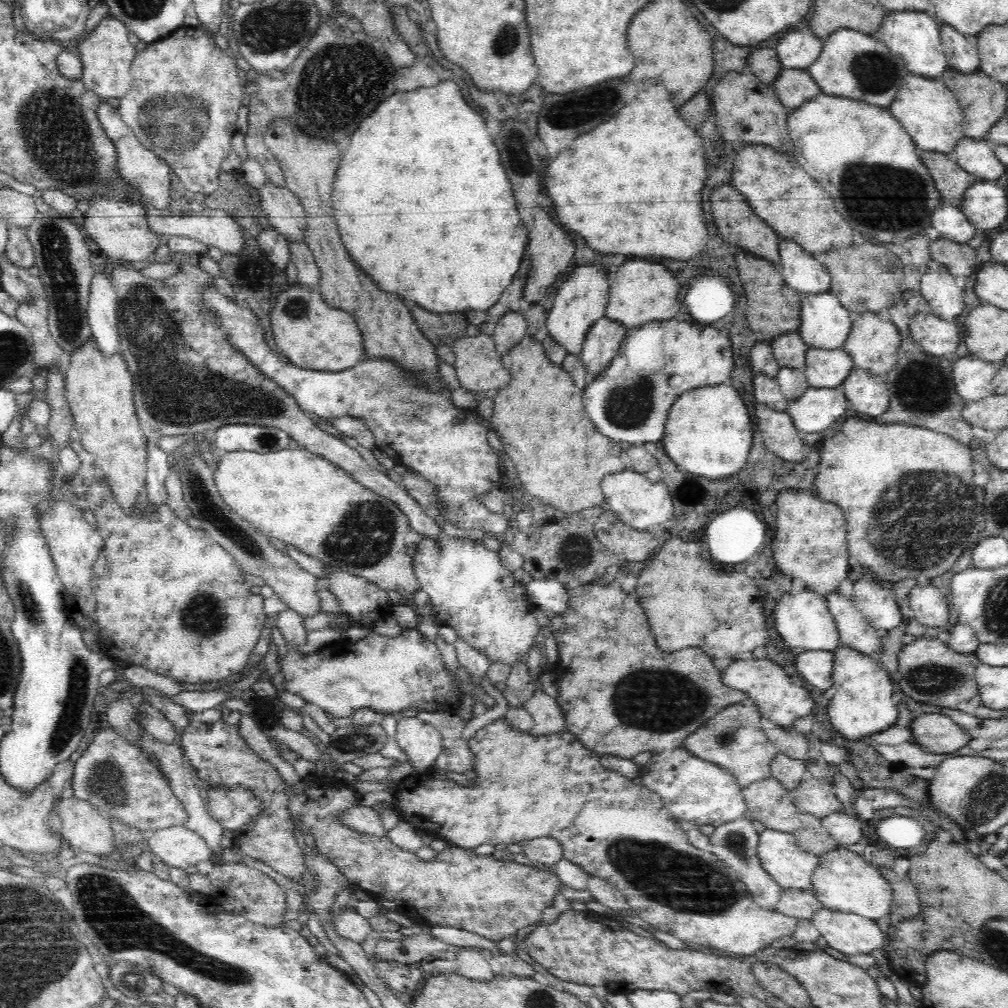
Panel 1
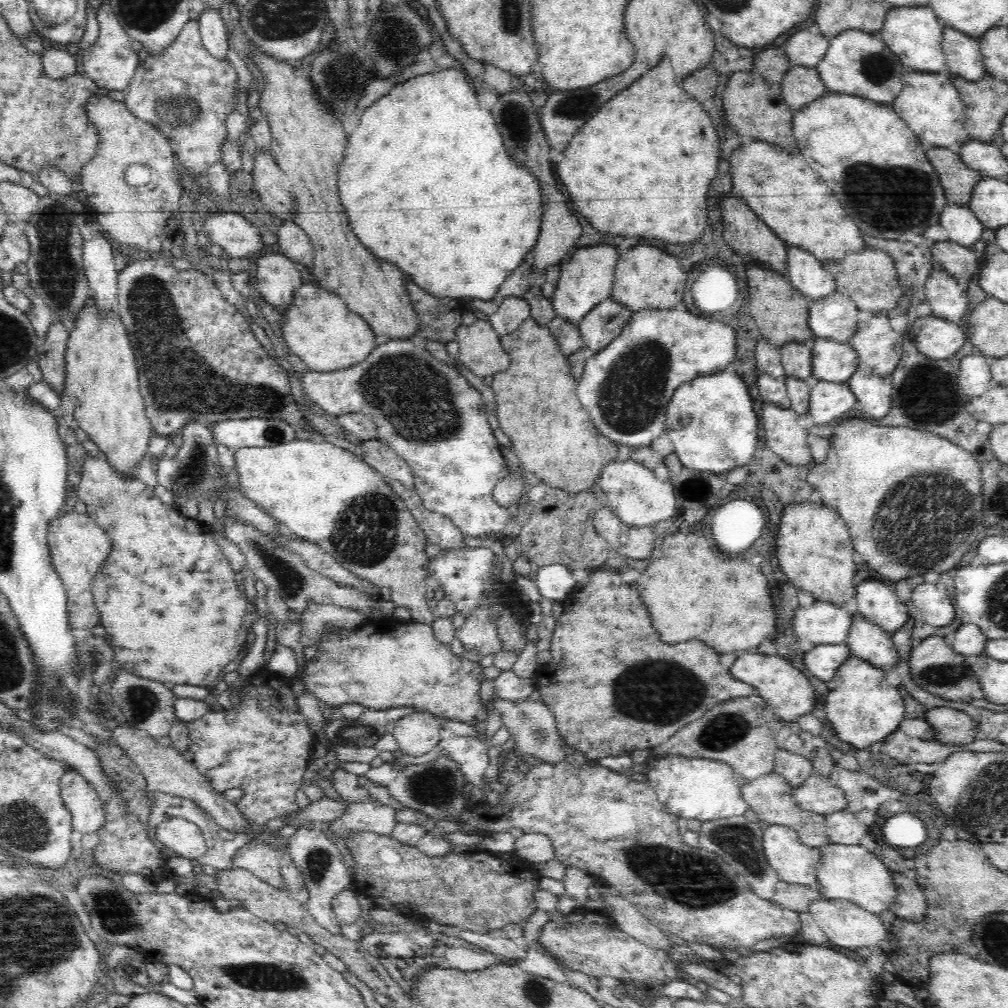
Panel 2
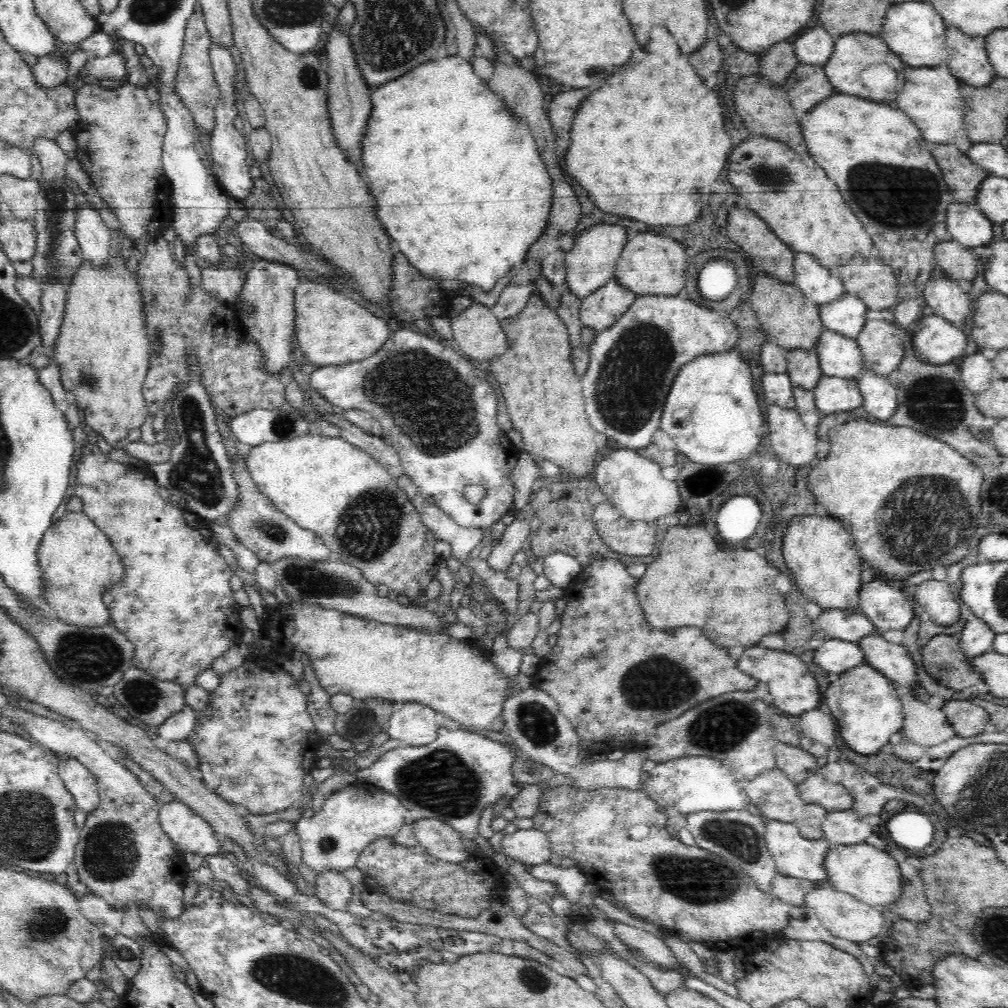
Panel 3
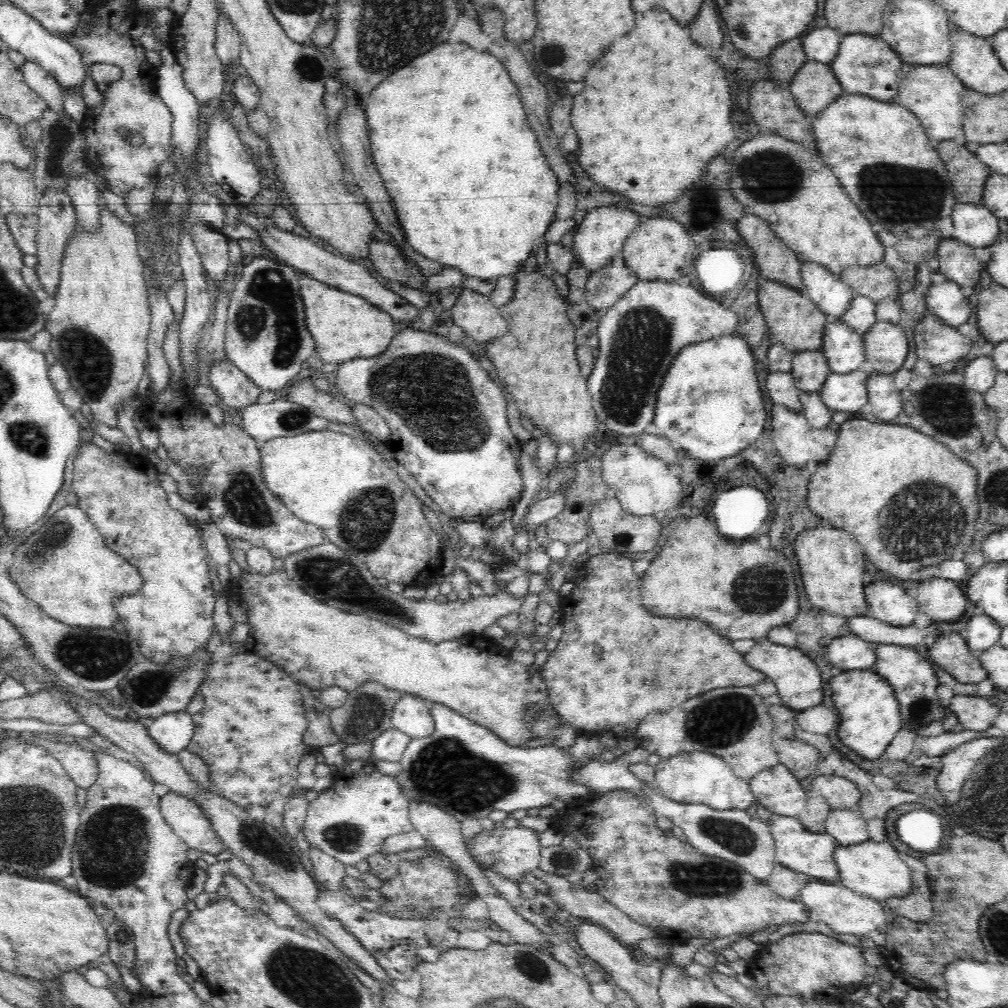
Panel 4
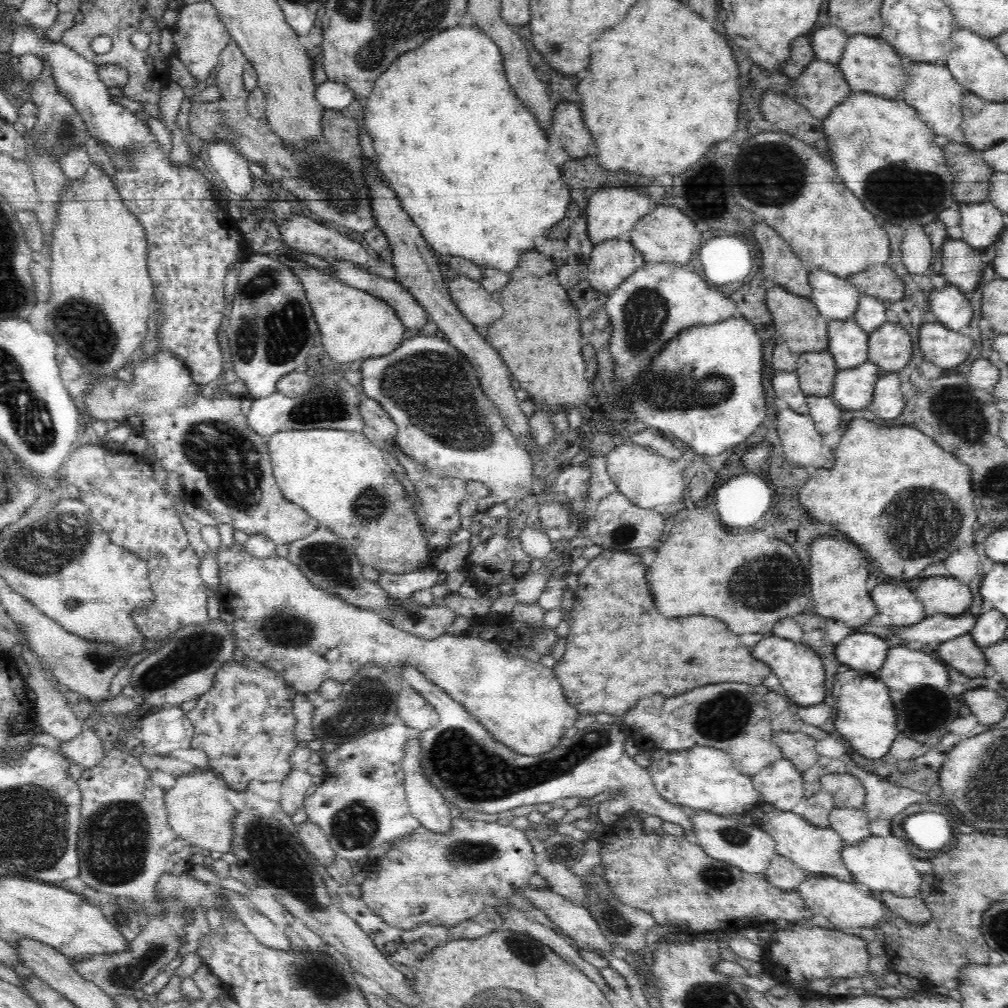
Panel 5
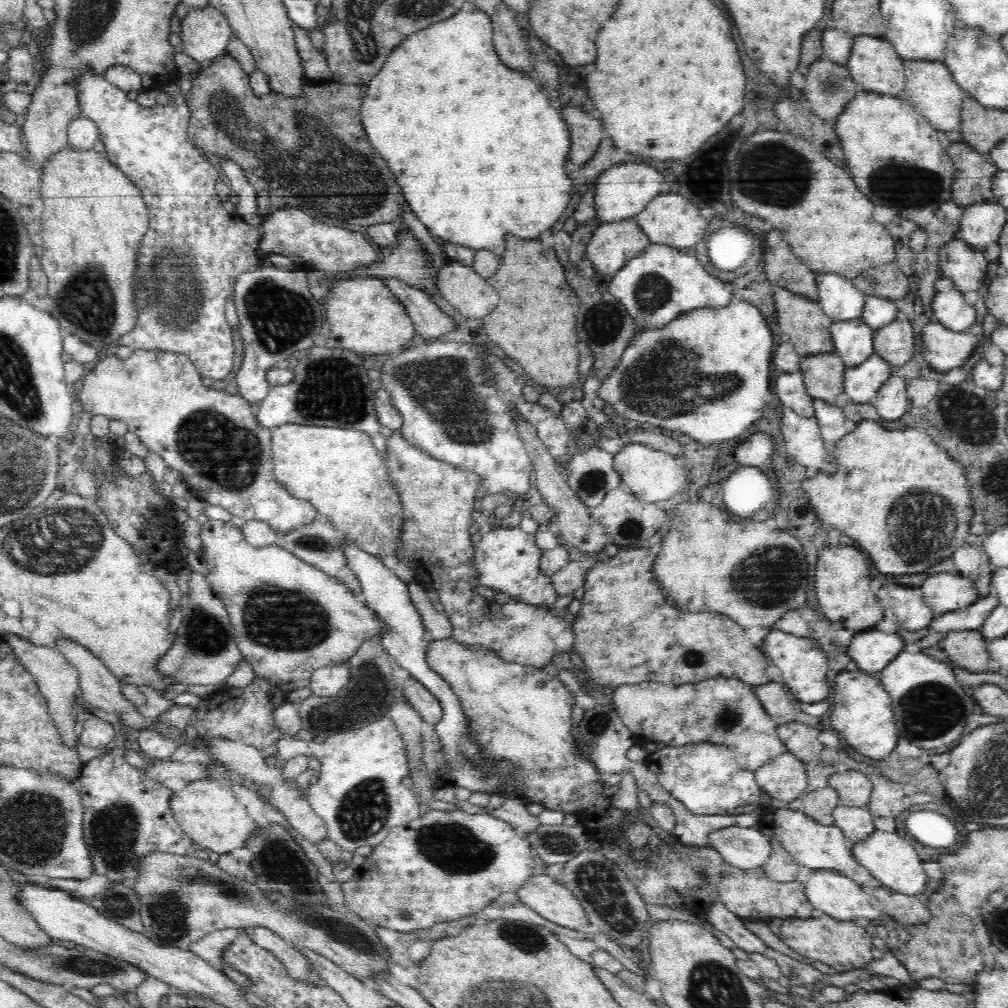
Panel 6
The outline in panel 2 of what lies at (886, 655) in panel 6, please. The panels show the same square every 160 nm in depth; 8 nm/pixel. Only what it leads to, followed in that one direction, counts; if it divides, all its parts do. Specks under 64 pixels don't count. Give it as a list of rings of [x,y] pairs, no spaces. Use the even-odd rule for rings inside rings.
[[[845,642],[820,644],[806,648],[812,648],[812,650],[804,656],[804,666],[806,666],[806,670],[810,670],[822,682],[833,680],[840,665],[844,664],[852,656]]]

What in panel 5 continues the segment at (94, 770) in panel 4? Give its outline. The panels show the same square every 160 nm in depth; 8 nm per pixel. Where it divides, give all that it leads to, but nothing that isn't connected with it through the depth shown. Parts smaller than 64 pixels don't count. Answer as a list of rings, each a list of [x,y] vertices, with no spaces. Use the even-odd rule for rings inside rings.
[[[92,728],[82,731],[68,742],[61,742],[60,752],[66,754],[73,764],[83,769],[92,768],[104,758],[107,744],[98,737]]]

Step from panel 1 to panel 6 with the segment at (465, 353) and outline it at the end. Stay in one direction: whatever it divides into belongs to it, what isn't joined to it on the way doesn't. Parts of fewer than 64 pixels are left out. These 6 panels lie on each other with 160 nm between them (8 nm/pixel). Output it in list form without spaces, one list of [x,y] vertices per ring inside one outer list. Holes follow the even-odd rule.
[[[457,260],[437,261],[436,286],[442,296],[468,318],[483,318],[498,304],[498,293],[490,286],[489,281],[482,278],[473,267],[464,266]]]

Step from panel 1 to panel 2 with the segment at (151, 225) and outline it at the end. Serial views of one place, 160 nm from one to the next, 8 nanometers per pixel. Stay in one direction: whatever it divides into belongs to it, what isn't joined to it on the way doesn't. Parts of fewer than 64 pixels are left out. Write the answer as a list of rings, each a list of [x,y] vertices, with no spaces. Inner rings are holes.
[[[217,212],[207,218],[203,226],[209,240],[213,244],[219,244],[232,258],[252,258],[267,250],[260,240],[258,229],[240,213]]]

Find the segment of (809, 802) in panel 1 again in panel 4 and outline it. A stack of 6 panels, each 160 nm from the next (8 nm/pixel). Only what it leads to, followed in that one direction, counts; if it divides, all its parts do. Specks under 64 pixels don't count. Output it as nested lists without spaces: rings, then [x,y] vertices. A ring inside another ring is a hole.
[[[820,775],[810,784],[811,794],[823,796],[832,809],[849,809],[860,802],[862,793],[852,779]]]

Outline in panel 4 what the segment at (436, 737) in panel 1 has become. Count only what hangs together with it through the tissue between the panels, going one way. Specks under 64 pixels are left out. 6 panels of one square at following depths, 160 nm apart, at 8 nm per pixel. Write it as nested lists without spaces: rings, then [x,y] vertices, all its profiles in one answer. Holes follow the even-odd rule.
[[[403,694],[391,714],[393,728],[414,738],[430,736],[435,731],[432,713],[425,699],[414,694]]]

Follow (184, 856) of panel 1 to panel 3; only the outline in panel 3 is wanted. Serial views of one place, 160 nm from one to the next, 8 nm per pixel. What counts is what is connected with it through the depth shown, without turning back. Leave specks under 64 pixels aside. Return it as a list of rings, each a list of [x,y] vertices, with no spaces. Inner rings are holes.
[[[180,800],[163,804],[160,807],[159,820],[162,831],[177,846],[183,847],[185,852],[204,858],[222,853],[222,843],[212,826]]]

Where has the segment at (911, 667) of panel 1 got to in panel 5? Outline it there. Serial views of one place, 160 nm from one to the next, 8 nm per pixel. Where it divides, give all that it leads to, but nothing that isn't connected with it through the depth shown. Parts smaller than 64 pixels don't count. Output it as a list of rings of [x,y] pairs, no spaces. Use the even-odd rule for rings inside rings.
[[[971,633],[939,644],[936,654],[948,668],[956,668],[960,674],[966,674],[970,678],[984,674],[988,666],[983,653],[984,647],[976,644]]]

